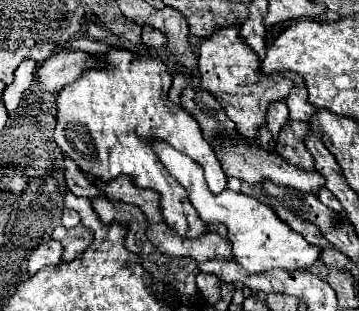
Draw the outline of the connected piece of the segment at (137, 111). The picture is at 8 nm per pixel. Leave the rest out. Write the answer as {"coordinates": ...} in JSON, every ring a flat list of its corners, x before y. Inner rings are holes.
{"coordinates":[[113,49,105,57,105,69,85,71,75,83,67,85,59,93,55,127,57,147,65,157,73,159,91,181,107,183,109,179,127,175,133,185,157,191,161,197,159,205,165,225,175,229,181,237,201,237,209,231,209,225,199,219,191,201,185,197,185,189,163,167,151,149,151,143,163,141,199,163,205,171,211,193,221,193,227,187,227,175,223,173,209,143,203,139,197,121,185,109,169,103,167,91,171,85,171,75,159,59,139,59,135,53,123,49]]}

